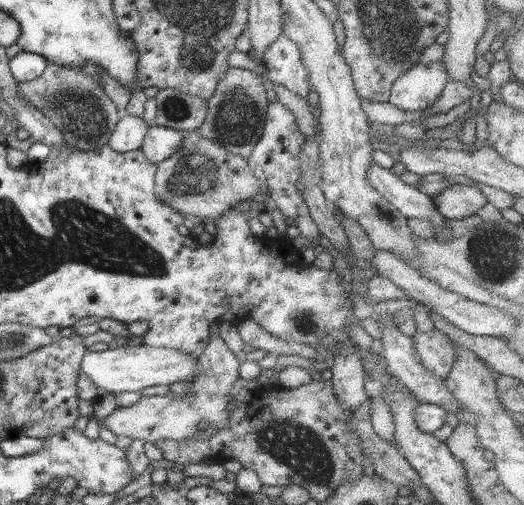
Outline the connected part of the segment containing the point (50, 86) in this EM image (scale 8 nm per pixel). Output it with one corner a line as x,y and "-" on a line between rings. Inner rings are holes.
47,63
42,76
19,82
16,94
22,96
32,108
38,108
60,130
64,141
80,151
100,149
106,145
121,117
121,112
104,94
102,87
98,87
96,79
82,73
81,66

